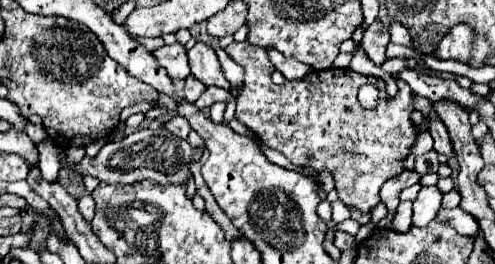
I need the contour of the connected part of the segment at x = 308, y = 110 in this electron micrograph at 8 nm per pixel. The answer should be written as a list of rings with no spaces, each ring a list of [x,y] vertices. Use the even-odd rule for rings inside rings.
[[[233,41],[225,53],[245,71],[245,87],[237,93],[235,117],[265,145],[281,151],[291,163],[311,165],[317,171],[327,167],[333,173],[339,199],[347,207],[369,213],[381,201],[381,185],[403,171],[403,161],[415,143],[417,129],[409,119],[413,111],[409,85],[399,81],[397,97],[387,101],[383,79],[335,67],[331,71],[313,71],[303,83],[273,85],[273,63],[263,47]],[[365,83],[373,83],[379,89],[375,109],[363,109],[359,105],[357,91]]]

